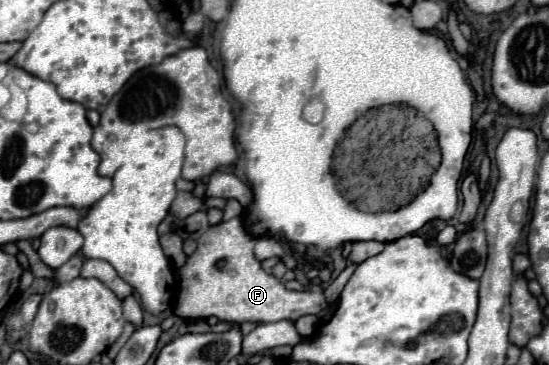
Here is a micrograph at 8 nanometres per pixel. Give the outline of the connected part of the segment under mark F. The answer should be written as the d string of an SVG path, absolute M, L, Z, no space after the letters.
M241 217L221 221L209 227L197 241L195 253L187 259L179 273L179 295L173 313L183 319L219 317L221 321L281 321L299 319L301 315L317 315L327 307L323 291L289 291L277 277L261 267L253 255L255 239L245 229Z

